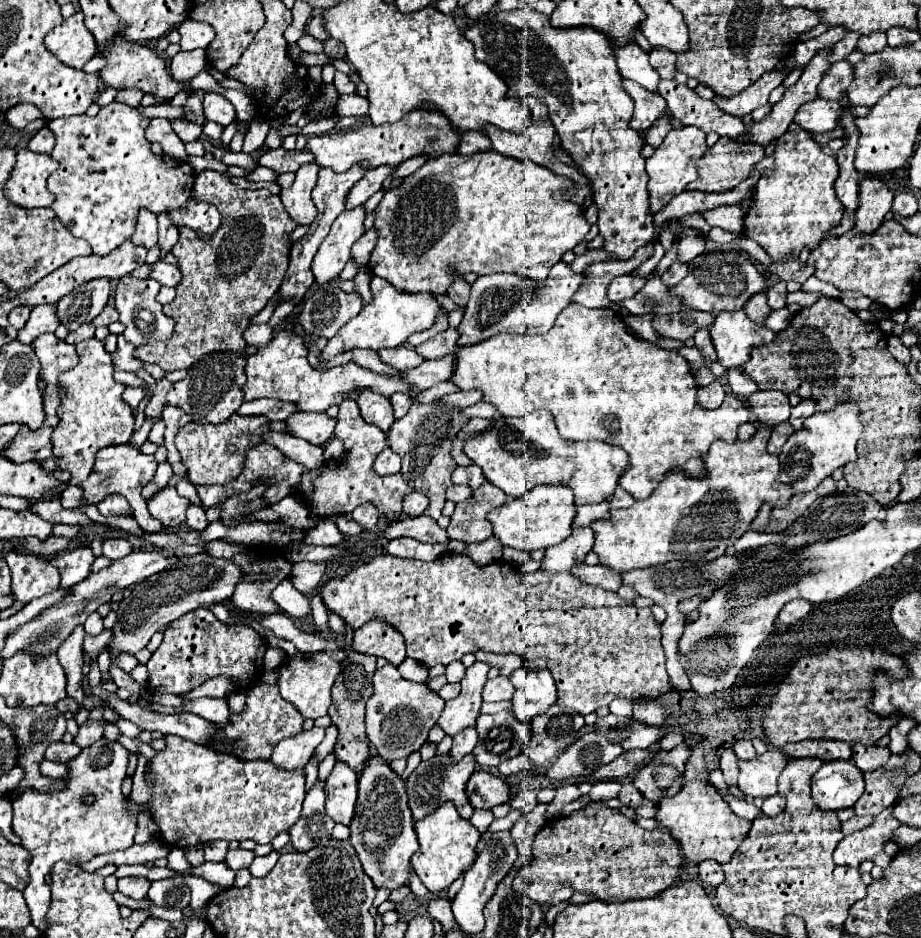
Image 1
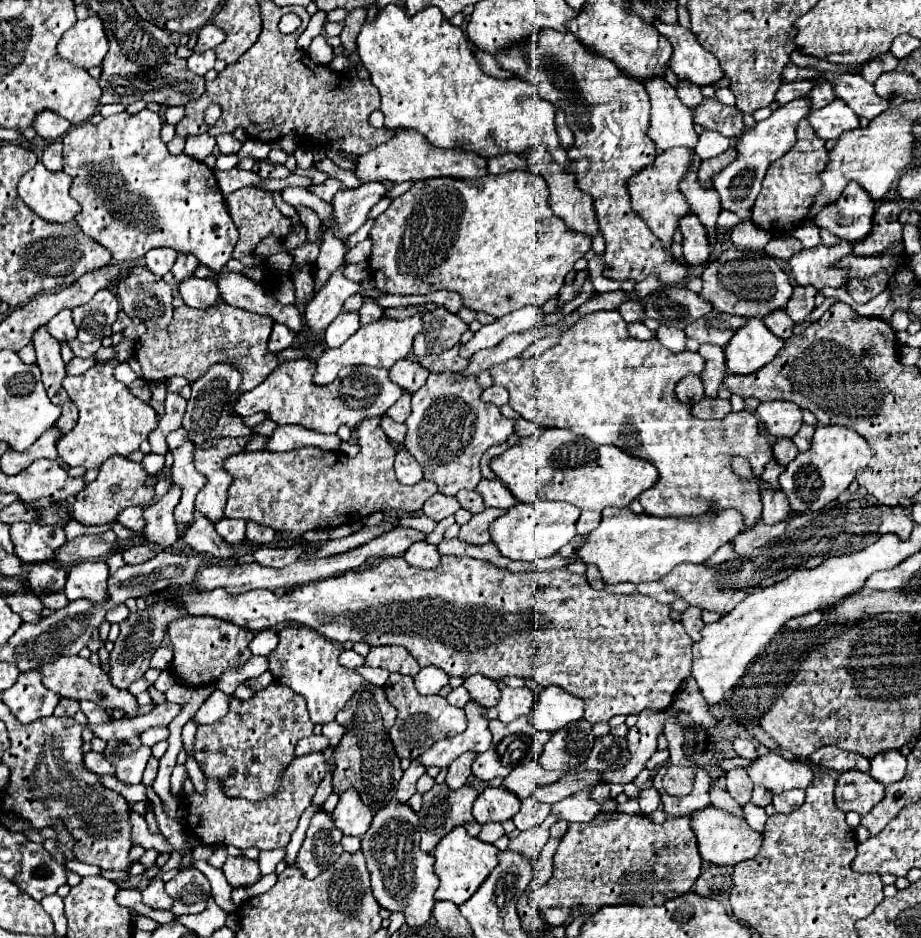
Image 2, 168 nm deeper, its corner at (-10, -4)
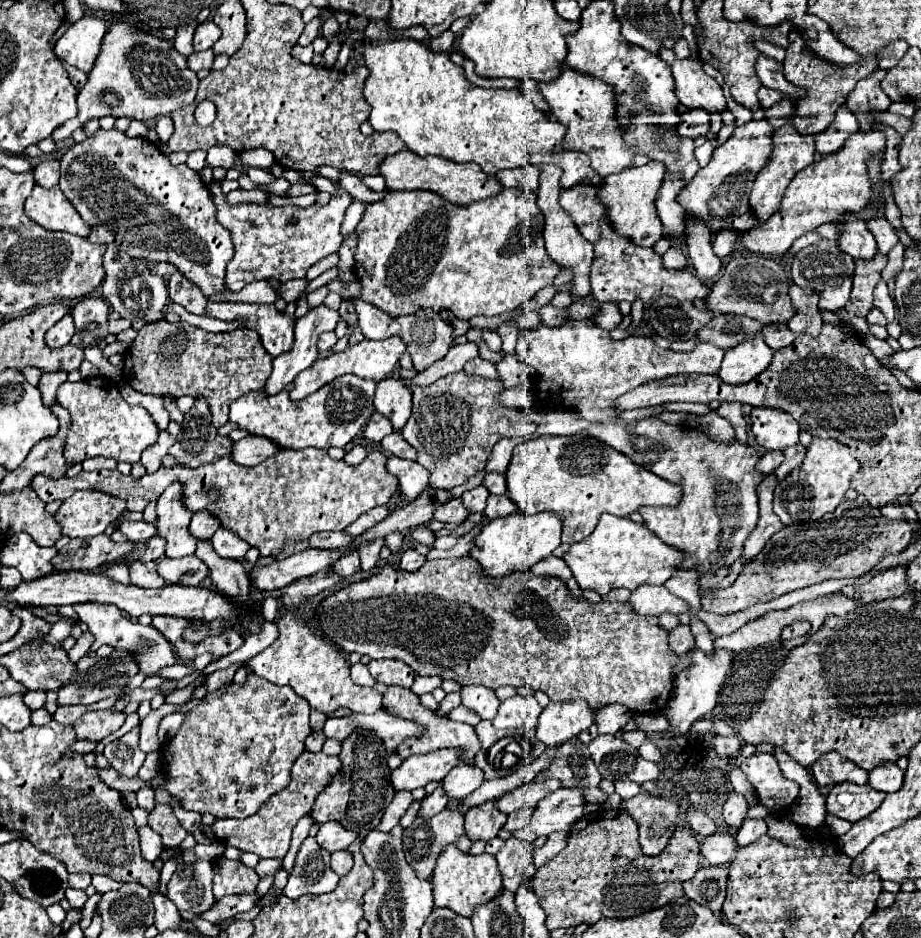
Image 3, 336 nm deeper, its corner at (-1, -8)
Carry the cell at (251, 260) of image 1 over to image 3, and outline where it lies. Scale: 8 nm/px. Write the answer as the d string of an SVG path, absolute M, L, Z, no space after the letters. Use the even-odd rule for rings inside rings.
M161 319L155 323L147 323L143 329L137 331L133 345L125 353L123 375L129 381L129 385L141 393L151 393L151 395L161 395L161 397L167 393L171 393L173 397L181 397L181 395L199 397L199 395L203 395L209 401L209 407L213 411L211 413L213 425L219 429L227 423L229 405L235 399L239 399L241 395L249 393L249 391L257 391L257 389L265 387L267 377L271 375L271 363L273 363L273 357L267 355L267 351L261 345L259 333L255 333L253 329L235 329L235 331L227 331L227 333L207 333L207 331L193 327L193 325L187 325L183 321L169 323L169 321Z

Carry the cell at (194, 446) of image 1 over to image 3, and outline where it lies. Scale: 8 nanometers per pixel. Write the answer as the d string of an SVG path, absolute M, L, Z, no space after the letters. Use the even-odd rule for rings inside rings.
M195 511L189 531L197 539L211 539L217 527L219 527L219 521L215 519L215 515L211 515L209 511Z

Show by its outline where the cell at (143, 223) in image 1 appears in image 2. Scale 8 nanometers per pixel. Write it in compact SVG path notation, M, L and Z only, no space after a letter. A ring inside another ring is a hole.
M156 249L156 251L150 251L148 255L144 255L144 261L152 273L162 277L172 269L172 265L176 263L176 257L178 255L170 249Z

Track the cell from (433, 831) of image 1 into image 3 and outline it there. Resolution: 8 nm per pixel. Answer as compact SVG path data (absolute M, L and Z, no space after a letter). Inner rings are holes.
M449 845L439 853L435 871L433 871L433 903L435 907L449 907L455 913L469 917L473 907L479 903L487 903L501 891L501 875L497 869L497 861L489 853L471 855L459 851L455 845Z

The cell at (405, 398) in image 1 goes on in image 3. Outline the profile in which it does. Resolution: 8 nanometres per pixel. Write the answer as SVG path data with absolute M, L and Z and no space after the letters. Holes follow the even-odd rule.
M373 413L373 415L371 415L371 421L369 421L367 427L365 427L365 437L367 437L369 441L379 443L379 441L381 441L385 435L389 435L391 431L393 431L391 419L387 419L385 415Z

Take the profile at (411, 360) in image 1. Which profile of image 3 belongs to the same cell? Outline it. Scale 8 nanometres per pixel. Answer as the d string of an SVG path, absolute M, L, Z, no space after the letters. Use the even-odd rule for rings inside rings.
M387 377L377 383L375 409L391 419L395 431L401 431L411 415L411 389L401 377Z

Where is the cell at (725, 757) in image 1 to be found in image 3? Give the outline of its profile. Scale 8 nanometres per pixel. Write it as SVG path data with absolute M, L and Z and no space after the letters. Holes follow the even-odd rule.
M729 793L727 801L723 803L723 819L731 829L739 829L745 815L747 815L749 803L741 793Z

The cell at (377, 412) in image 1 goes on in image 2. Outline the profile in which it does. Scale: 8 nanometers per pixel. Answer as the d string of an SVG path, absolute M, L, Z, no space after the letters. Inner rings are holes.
M386 415L382 417L382 431L386 433L386 437L396 443L396 445L404 445L404 437L406 437L406 425L400 425L392 419L388 419Z

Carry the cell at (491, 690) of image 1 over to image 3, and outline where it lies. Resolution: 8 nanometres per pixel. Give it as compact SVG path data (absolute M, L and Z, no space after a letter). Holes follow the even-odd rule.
M513 695L501 701L499 713L493 719L493 727L495 729L507 729L507 727L535 729L539 715L541 715L541 705L535 701L535 697Z

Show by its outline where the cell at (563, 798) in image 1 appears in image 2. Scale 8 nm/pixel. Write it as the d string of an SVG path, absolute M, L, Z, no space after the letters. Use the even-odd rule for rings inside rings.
M602 783L602 785L596 785L594 791L592 791L592 799L600 805L604 805L606 801L610 801L610 785L608 783Z

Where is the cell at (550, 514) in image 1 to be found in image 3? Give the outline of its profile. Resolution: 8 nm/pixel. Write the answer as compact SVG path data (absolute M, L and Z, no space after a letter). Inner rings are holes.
M517 511L515 515L489 521L475 537L475 545L469 555L475 557L485 569L485 573L493 577L507 575L513 571L529 571L537 561L549 557L561 545L561 529L563 521L551 511L541 511L535 515Z

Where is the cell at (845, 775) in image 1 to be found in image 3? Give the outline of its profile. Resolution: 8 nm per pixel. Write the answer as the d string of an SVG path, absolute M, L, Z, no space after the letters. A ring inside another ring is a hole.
M839 783L835 785L827 795L827 811L831 815L837 815L841 819L847 819L851 823L871 815L881 801L885 799L885 793L875 791L869 785L855 785L855 783Z

